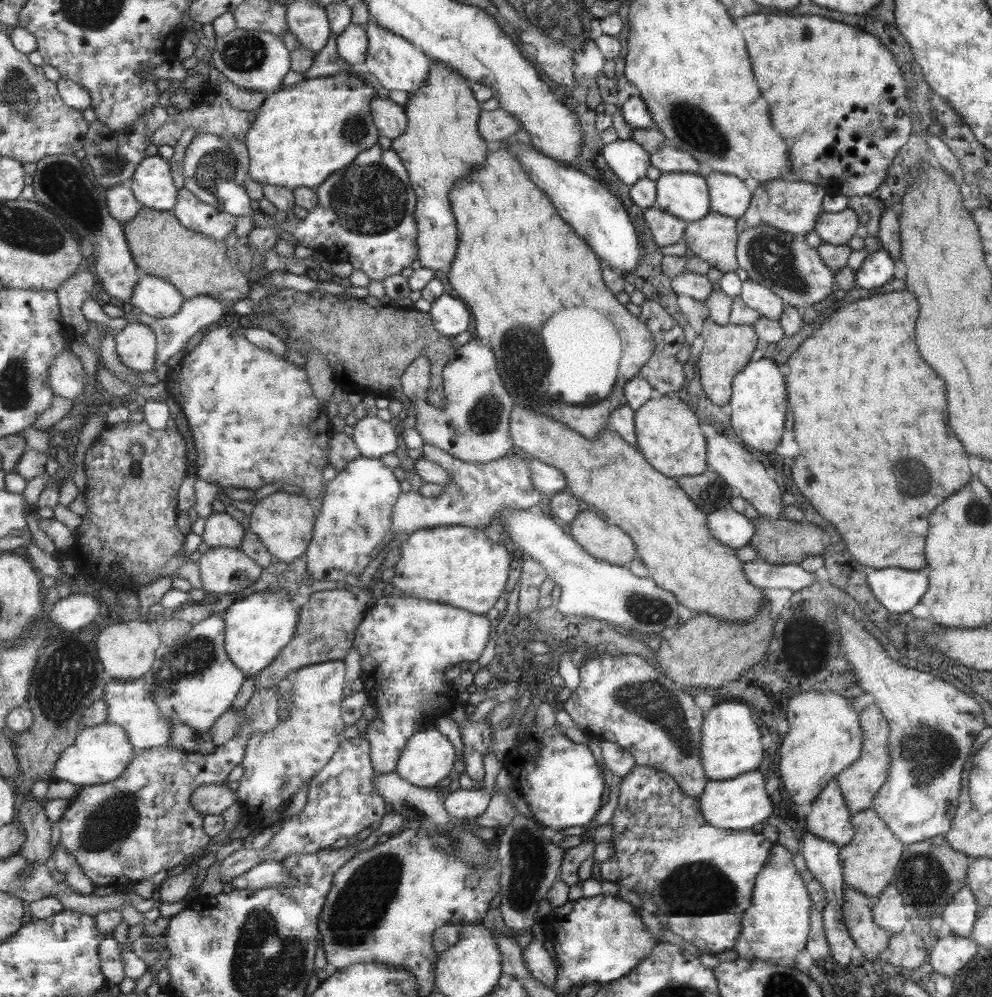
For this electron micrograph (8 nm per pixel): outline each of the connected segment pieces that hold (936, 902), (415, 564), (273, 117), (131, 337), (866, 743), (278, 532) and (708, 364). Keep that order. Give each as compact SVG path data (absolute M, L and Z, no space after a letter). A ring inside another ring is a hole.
M943 835L927 839L927 842L917 842L903 849L898 869L894 872L894 885L903 897L903 902L909 904L906 908L915 908L923 912L925 920L933 918L934 914L942 913L942 909L951 897L966 884L966 870L969 868L969 857L949 847ZM907 860L917 860L917 864L909 864Z
M461 525L425 527L411 532L401 542L400 557L389 582L404 596L485 615L508 582L509 552L502 545L491 544L483 533L481 529Z
M354 68L350 72L338 72L333 76L324 76L311 79L303 79L289 87L283 87L278 92L270 95L266 95L265 100L261 103L259 107L258 114L254 118L253 124L250 129L247 130L245 136L244 145L246 146L246 151L248 154L248 167L246 168L248 179L254 180L259 184L269 186L281 186L286 187L287 190L293 192L294 189L298 187L305 187L309 189L316 189L327 177L330 176L331 172L347 166L353 158L357 157L362 150L369 149L370 146L378 144L378 138L381 136L378 133L377 127L374 125L372 118L372 113L370 110L370 102L373 100L374 96L377 95L375 88L373 88L373 82L371 77L368 76L362 69Z
M125 323L116 338L119 359L127 369L145 373L155 368L155 335L149 327Z
M875 703L865 707L858 713L858 717L863 729L861 756L852 766L849 766L837 778L834 778L834 781L838 783L838 788L842 792L846 807L849 808L851 815L870 808L873 796L885 783L890 771L890 727L887 719L882 715L882 711L877 708Z
M277 490L253 503L248 517L248 529L259 537L271 556L285 564L303 554L308 547L307 544L313 540L313 514L307 500L301 494L290 495Z
M709 319L702 322L703 338L701 354L696 362L699 370L700 384L705 396L717 406L723 406L730 401L731 381L734 376L746 368L751 358L751 352L755 350L757 337L752 326L723 324L719 326Z

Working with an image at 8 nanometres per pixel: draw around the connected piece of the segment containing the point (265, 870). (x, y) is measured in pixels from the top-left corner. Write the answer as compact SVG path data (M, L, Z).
M264 860L255 866L252 866L247 872L230 878L233 889L259 890L265 887L277 886L288 879L286 872L282 870L282 863L277 860Z

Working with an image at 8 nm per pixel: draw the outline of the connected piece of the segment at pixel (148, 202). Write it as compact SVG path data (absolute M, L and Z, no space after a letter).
M159 155L144 156L128 181L133 196L143 206L171 211L175 206L175 186L169 164Z

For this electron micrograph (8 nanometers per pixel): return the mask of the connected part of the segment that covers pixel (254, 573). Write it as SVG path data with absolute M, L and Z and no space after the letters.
M209 547L198 558L205 593L231 594L255 583L262 567L239 548Z

